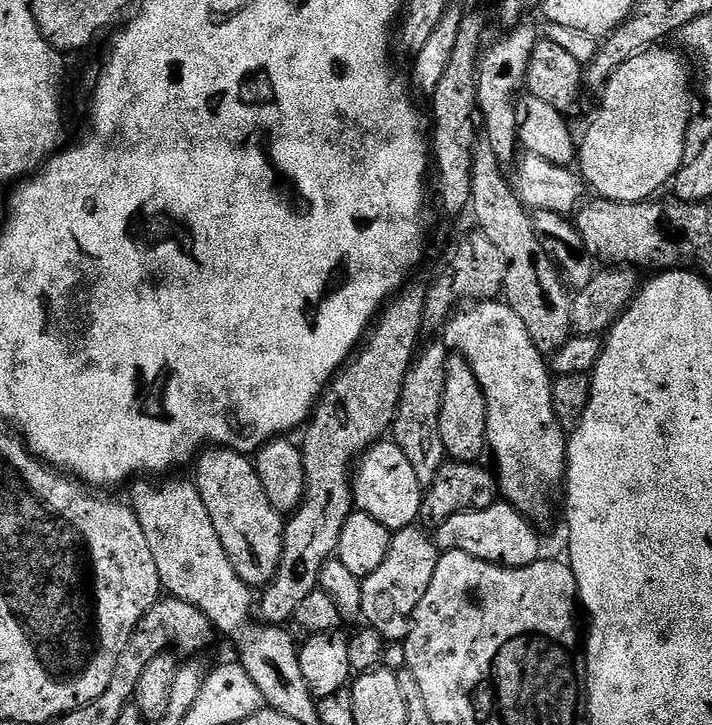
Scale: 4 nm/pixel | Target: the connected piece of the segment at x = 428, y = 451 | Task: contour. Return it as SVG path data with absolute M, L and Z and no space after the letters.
M440 340L428 345L423 353L421 351L415 357L404 379L395 422L390 429L392 442L406 455L406 460L413 467L415 478L418 479L422 488L433 484L444 460L443 445L438 443L439 416L449 358L449 349Z

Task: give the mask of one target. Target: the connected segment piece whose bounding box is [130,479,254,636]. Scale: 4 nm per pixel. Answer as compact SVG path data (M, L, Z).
M191 479L188 480L168 480L165 484L140 484L144 482L136 482L131 485L132 488L132 500L130 499L130 507L133 512L136 514L136 520L142 526L142 534L146 538L146 546L150 550L150 554L152 555L152 561L154 562L154 566L156 567L156 573L158 574L158 578L160 579L161 589L169 597L176 597L180 600L185 600L186 603L193 604L198 610L202 612L209 620L211 627L215 629L218 633L225 632L226 635L232 636L236 631L239 630L240 627L243 626L244 623L248 620L248 611L253 611L254 608L254 596L252 600L252 596L248 593L248 588L245 581L242 579L240 575L236 573L235 568L232 567L232 562L228 558L228 553L224 551L224 547L220 545L220 537L218 533L214 530L214 526L212 525L212 520L208 517L208 511L206 510L206 506L202 502L202 498L200 497L200 491L196 489L195 483Z

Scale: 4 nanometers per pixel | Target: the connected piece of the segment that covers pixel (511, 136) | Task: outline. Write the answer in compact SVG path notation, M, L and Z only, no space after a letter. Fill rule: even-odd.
M521 22L508 32L488 53L483 53L482 59L478 64L478 77L480 81L476 84L476 100L478 105L478 116L484 119L484 136L488 139L487 151L495 156L501 162L507 162L512 155L515 154L516 148L518 152L518 145L520 144L520 133L516 126L516 108L514 107L514 100L512 104L512 95L515 94L519 88L525 83L528 75L528 64L532 61L532 51L536 49L538 43L538 35L536 36L536 28L529 22Z

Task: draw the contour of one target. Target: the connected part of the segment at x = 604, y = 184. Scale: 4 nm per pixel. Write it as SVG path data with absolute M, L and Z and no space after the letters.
M656 46L651 50L641 51L632 56L626 63L618 66L616 71L608 77L600 96L600 109L588 128L588 133L578 144L578 172L589 189L596 191L595 195L602 200L626 202L627 204L642 204L653 199L652 196L659 188L664 188L672 180L672 175L684 164L684 95L688 92L688 72L684 69L684 60L676 52L667 52L664 46Z

